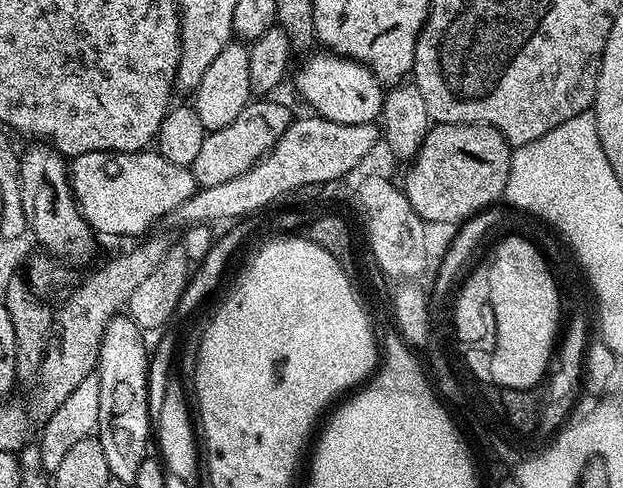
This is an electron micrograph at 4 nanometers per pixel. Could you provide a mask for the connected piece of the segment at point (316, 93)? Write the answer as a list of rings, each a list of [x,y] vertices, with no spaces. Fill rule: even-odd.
[[[328,50],[314,51],[302,60],[305,61],[297,77],[296,72],[292,77],[293,84],[316,115],[344,124],[371,124],[380,117],[385,92],[381,81],[368,66],[358,60],[348,60],[346,56],[334,56]]]

